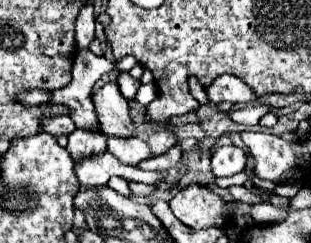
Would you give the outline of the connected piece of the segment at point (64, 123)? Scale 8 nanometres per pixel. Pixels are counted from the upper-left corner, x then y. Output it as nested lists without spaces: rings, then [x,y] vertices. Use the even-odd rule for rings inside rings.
[[[53,116],[53,118],[43,118],[41,120],[41,130],[53,136],[69,136],[73,134],[77,126],[73,124],[73,120],[69,116]]]

